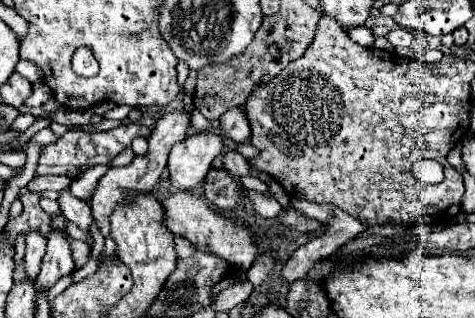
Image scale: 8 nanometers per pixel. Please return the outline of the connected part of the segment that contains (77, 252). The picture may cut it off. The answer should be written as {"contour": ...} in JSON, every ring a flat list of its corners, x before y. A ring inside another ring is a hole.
{"contour":[[70,238,70,248,72,248,72,258,74,258,76,268,82,268,82,266,88,262,88,256,90,256,90,246,86,246,84,242,78,242,78,240]]}

